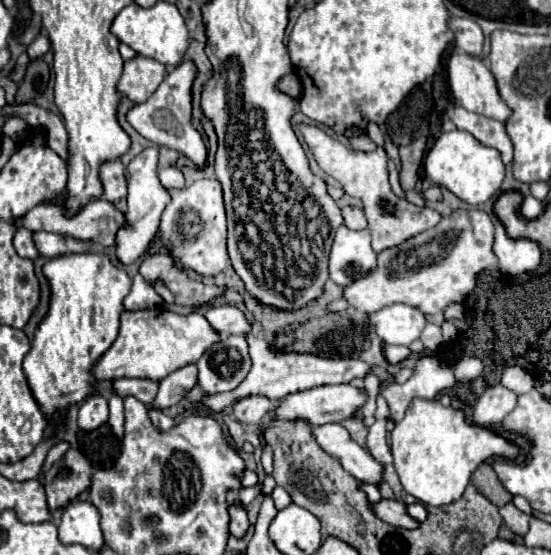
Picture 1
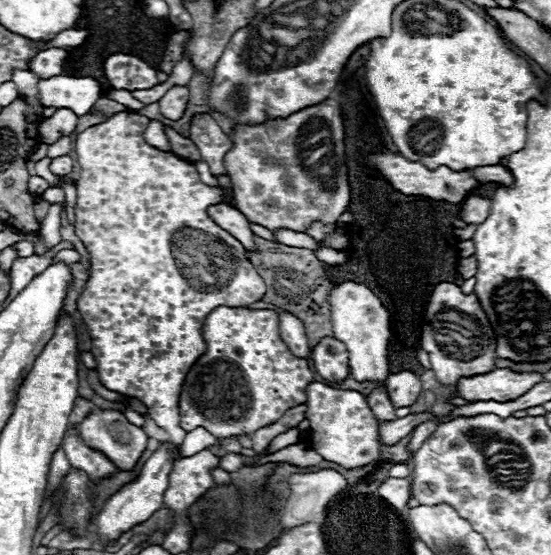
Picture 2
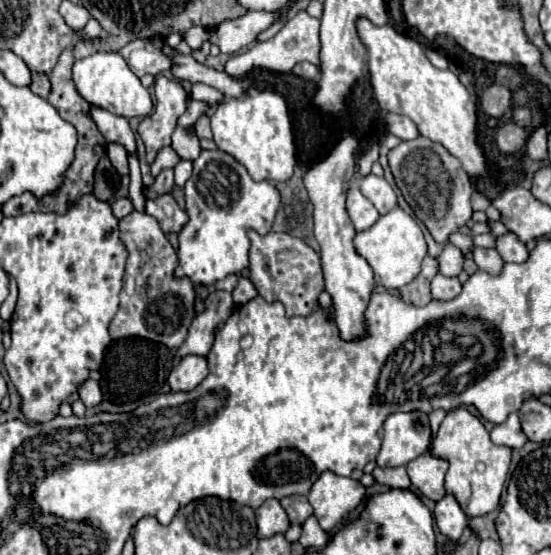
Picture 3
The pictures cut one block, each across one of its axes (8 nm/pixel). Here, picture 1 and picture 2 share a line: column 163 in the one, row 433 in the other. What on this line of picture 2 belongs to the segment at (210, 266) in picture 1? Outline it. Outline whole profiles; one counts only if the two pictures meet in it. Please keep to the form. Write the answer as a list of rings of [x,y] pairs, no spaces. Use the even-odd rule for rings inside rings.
[[[220,306],[204,322],[204,340],[208,348],[190,368],[180,392],[180,426],[184,430],[206,426],[212,434],[218,434],[218,438],[252,434],[282,418],[288,408],[306,402],[306,386],[314,382],[314,374],[310,362],[306,358],[296,358],[280,338],[280,318],[276,312]]]

